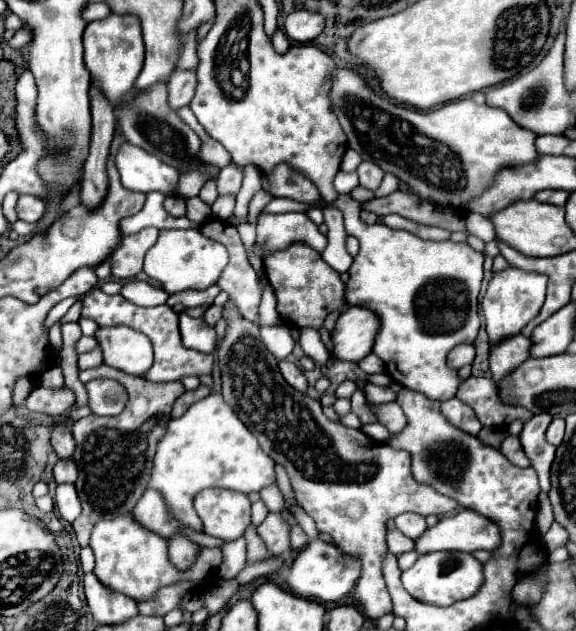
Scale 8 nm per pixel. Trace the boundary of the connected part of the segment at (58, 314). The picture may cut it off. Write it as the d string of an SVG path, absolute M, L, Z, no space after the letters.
M71 296L71 298L67 298L67 300L63 300L63 302L59 302L51 312L49 312L49 316L47 316L47 320L45 320L45 326L47 328L51 328L51 324L55 322L55 320L61 320L63 316L65 316L65 312L77 302L79 298L75 298L75 296Z

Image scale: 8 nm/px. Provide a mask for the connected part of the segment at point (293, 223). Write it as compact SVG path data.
M303 212L265 214L257 220L257 244L261 246L263 258L297 242L307 244L317 252L323 252L327 246L327 238Z

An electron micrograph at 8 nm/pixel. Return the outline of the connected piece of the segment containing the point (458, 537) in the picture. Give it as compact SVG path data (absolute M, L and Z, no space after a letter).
M461 510L455 516L439 520L437 526L427 528L423 536L415 540L415 550L419 554L435 552L435 550L497 550L501 544L499 526L493 520L473 512Z

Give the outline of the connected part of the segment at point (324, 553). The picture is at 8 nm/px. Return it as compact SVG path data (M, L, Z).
M311 540L309 546L305 546L291 568L291 574L287 578L287 584L293 588L293 594L301 598L313 598L319 602L337 602L345 594L355 590L355 584L359 580L359 558L347 556L345 552L339 552L333 544L327 544L323 540Z

